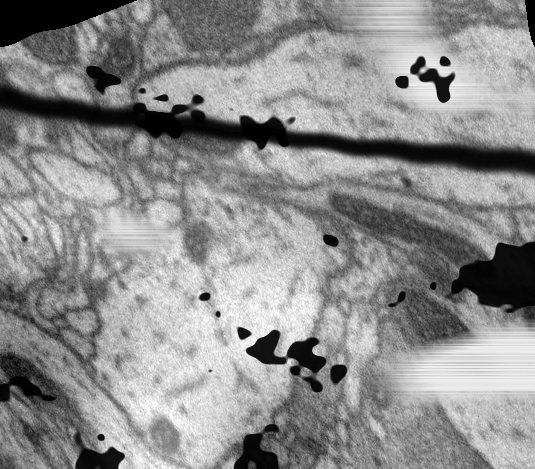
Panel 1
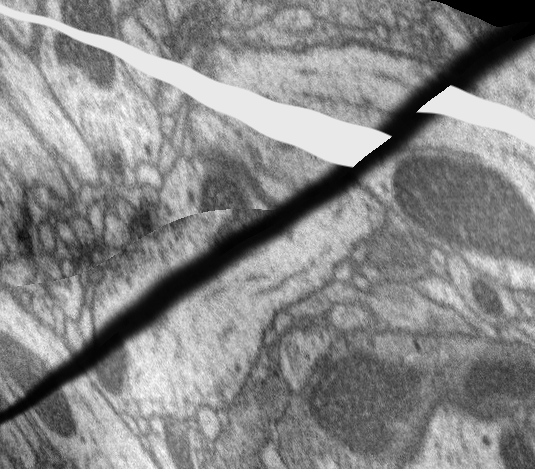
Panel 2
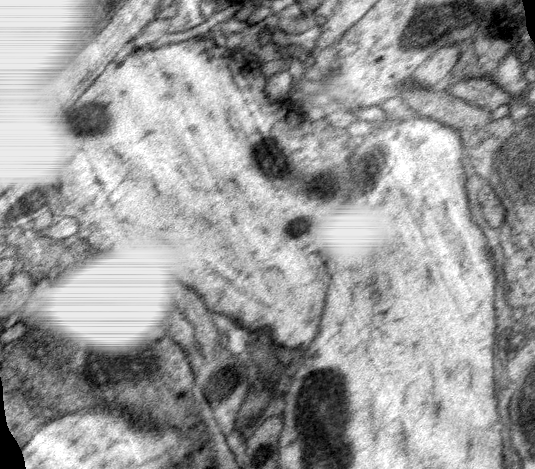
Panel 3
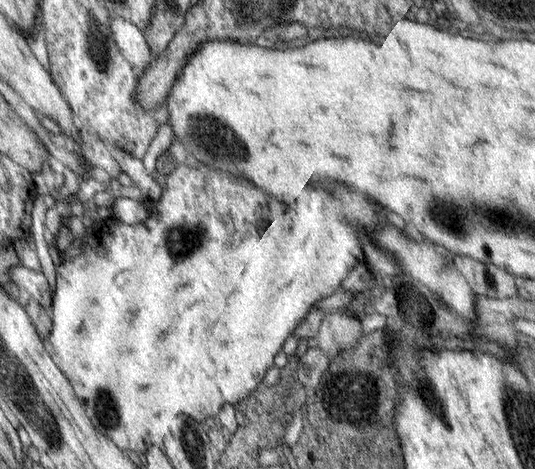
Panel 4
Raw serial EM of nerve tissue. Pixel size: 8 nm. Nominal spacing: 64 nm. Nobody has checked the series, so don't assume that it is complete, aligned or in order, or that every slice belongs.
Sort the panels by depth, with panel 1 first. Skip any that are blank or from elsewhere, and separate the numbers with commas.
1, 4, 3, 2

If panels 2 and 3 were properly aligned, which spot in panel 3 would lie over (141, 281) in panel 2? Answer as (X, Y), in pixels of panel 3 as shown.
(226, 76)

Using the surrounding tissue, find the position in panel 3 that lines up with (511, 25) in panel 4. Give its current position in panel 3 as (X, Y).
(511, 420)

